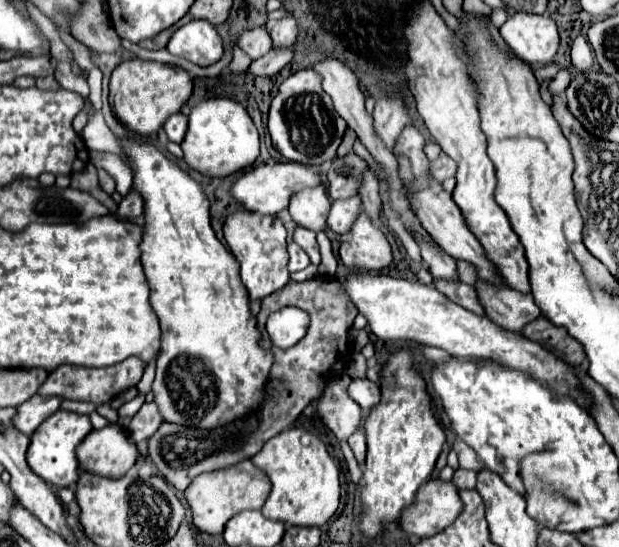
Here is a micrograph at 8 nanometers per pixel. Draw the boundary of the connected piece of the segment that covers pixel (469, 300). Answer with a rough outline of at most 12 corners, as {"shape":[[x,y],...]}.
{"shape":[[435,285],[453,303],[485,315],[479,295],[465,285]]}

